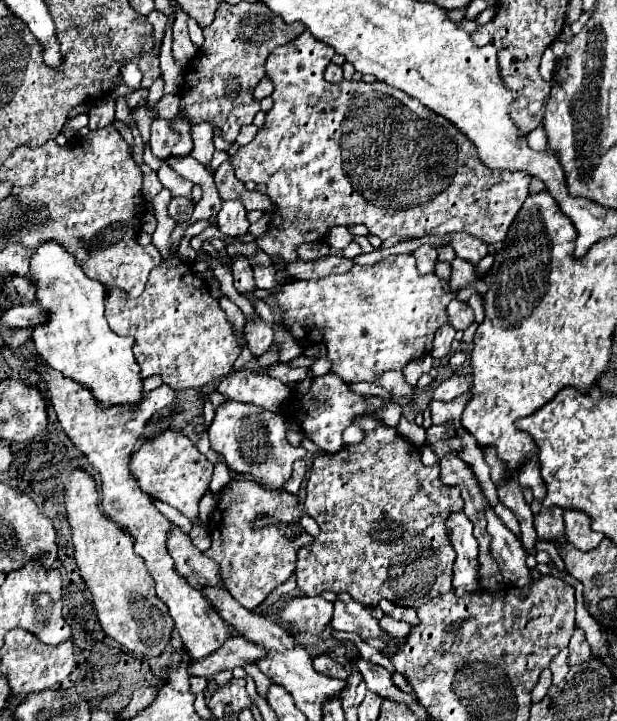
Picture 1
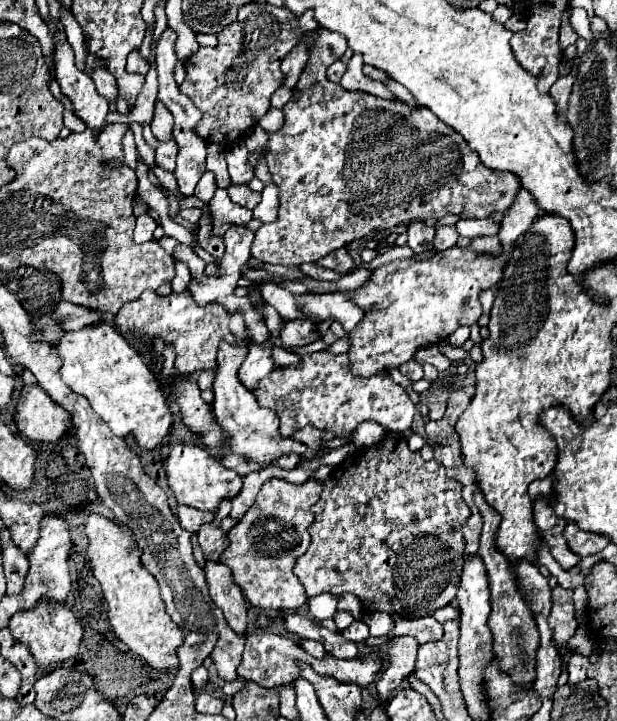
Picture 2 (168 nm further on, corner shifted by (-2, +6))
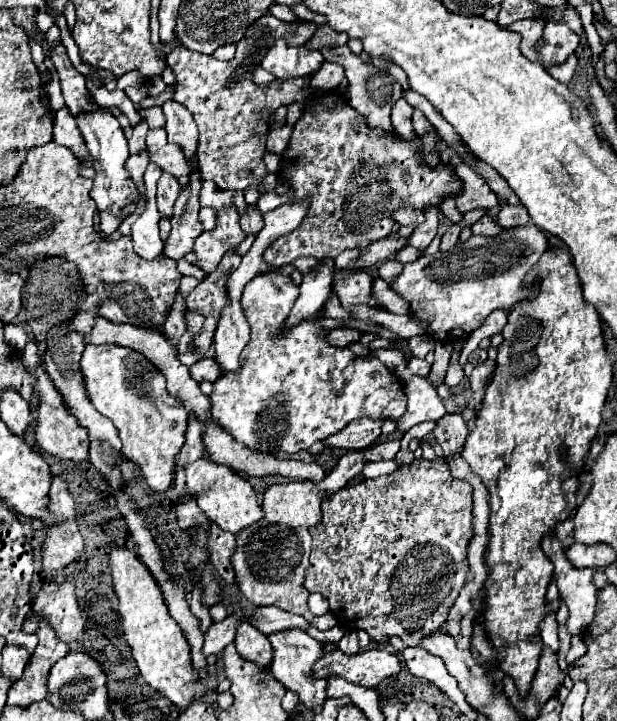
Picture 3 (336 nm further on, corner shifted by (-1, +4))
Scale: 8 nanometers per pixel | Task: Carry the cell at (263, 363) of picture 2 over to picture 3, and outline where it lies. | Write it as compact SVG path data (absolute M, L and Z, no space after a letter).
M322 261L320 269L312 275L304 275L302 285L300 285L300 297L296 299L288 321L284 325L284 329L292 329L298 325L298 321L304 321L308 317L314 317L324 301L328 299L328 295L332 293L332 275L334 275L334 261Z

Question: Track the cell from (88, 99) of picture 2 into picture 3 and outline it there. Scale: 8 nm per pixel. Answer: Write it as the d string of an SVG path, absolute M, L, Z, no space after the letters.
M106 109L82 111L76 115L76 123L78 123L78 129L80 129L80 133L90 149L90 155L94 157L96 177L94 177L94 189L90 191L90 197L96 201L98 211L100 211L100 231L110 235L116 231L116 227L124 219L120 209L128 203L138 201L138 191L134 187L130 175L124 169L124 161L130 155L128 153L128 139L124 137L124 131L122 131L118 119Z

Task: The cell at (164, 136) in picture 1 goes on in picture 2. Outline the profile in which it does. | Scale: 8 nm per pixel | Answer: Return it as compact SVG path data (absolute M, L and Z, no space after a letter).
M165 141L165 143L159 143L157 147L157 165L169 173L175 171L175 155L177 155L177 147L175 147L175 141Z

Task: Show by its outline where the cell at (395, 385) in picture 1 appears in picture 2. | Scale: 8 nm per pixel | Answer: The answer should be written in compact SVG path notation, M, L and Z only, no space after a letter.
M409 359L407 363L399 365L399 371L401 371L403 375L407 375L409 379L413 379L413 381L423 379L423 367L421 367L421 365L419 365L415 359Z

